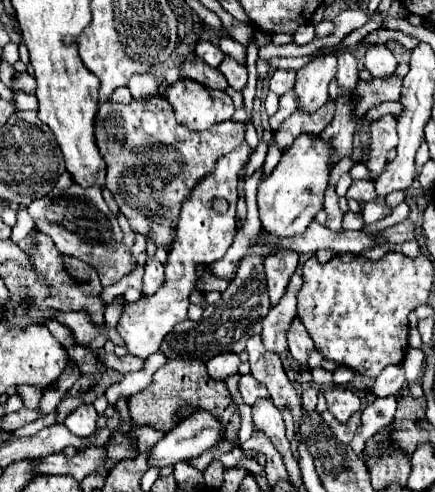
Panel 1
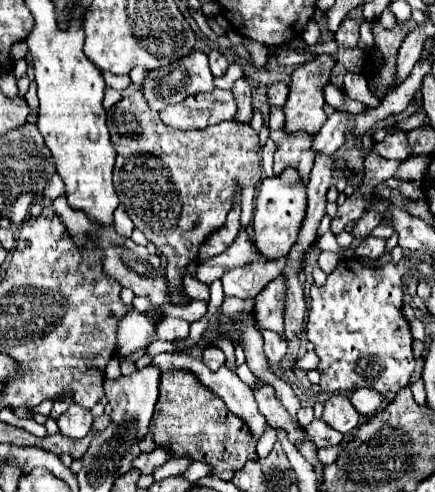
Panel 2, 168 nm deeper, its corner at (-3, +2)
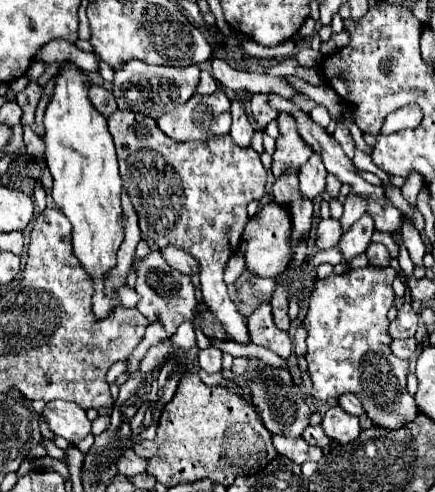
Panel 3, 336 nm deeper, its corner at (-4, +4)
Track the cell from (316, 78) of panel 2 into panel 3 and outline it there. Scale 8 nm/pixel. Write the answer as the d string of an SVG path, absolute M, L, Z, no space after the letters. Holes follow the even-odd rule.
M280 114L278 124L280 124L280 136L276 140L276 152L272 156L274 164L271 167L271 172L276 178L286 174L288 170L298 172L302 164L306 164L306 160L312 156L308 146L304 146L304 140L300 138L300 134L296 134L296 126L292 118L288 118L286 114Z

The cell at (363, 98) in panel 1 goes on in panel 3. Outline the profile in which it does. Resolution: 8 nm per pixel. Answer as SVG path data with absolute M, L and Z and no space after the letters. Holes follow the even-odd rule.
M316 154L310 156L310 160L300 168L298 178L300 178L300 196L314 200L316 196L320 196L326 188L326 170L324 164L320 162L320 158L316 158Z

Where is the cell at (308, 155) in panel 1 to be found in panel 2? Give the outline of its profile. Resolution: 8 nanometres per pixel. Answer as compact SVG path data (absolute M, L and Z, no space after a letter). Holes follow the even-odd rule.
M287 168L283 170L283 174L273 178L265 178L257 188L255 216L253 216L253 232L255 232L253 240L259 252L269 260L285 256L297 240L305 214L307 214L307 184L303 182L303 178L295 168Z

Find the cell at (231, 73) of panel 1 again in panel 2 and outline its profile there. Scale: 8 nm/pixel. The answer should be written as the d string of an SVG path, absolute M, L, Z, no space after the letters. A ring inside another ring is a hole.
M239 78L235 86L231 88L235 102L237 102L237 114L235 120L239 122L249 122L251 120L251 84L247 78Z

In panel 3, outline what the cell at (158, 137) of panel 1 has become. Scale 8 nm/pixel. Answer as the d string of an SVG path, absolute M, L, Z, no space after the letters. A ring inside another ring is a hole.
M116 110L108 118L108 128L114 138L120 176L136 206L142 234L160 248L180 246L196 258L208 310L228 326L234 342L248 344L246 324L228 298L222 272L228 258L238 250L248 220L248 202L264 196L266 170L260 156L252 148L244 150L236 146L230 136L212 138L212 142L174 142L152 118L130 110Z

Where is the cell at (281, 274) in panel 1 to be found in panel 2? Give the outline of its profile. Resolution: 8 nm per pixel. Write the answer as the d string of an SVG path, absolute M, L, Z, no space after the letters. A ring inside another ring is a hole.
M279 274L273 278L261 294L255 298L255 316L261 330L283 332L283 310L285 310L285 290L287 278Z

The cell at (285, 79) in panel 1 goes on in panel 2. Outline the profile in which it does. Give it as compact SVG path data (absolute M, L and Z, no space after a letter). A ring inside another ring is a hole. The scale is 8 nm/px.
M275 82L267 88L267 98L269 98L269 104L273 106L283 106L287 100L287 94L289 94L289 86L285 82Z

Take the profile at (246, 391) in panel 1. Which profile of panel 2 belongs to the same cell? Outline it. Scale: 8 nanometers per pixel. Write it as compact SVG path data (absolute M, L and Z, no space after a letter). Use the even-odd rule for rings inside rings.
M259 386L253 390L253 396L259 404L259 412L267 418L269 426L271 428L283 428L287 430L289 434L289 440L293 444L297 444L301 440L301 428L291 420L291 416L287 416L287 410L279 404L279 400L275 398L275 392L273 388L267 388L267 386Z

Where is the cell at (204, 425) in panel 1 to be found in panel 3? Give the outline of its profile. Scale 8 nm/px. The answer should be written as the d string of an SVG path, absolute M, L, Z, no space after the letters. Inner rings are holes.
M124 450L122 456L118 456L116 466L118 466L118 472L120 472L120 474L124 474L124 476L134 476L134 474L144 474L148 462L142 460L142 458L138 458L138 456L134 454L134 450Z

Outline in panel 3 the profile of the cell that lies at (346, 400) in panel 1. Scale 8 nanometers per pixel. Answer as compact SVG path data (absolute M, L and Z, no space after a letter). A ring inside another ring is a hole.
M340 406L328 408L322 420L322 428L328 434L328 438L336 444L348 444L360 436L360 424L358 418L352 414L344 414Z

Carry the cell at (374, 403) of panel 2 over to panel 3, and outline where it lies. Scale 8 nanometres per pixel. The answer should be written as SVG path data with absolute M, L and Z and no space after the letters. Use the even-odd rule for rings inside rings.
M342 394L342 396L338 398L338 406L340 406L342 410L346 410L348 414L354 414L354 416L364 414L364 410L362 410L362 406L360 406L360 400L358 400L354 394Z

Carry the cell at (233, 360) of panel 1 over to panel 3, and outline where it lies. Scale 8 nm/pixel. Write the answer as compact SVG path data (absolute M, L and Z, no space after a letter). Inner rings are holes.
M208 348L200 350L198 354L198 364L206 372L220 372L222 370L222 354L218 348Z

